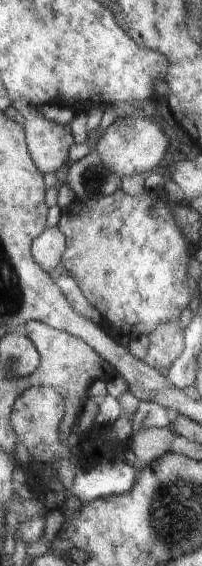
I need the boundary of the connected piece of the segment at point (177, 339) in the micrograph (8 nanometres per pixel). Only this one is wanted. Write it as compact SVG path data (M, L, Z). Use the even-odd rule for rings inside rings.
M179 320L161 323L149 335L151 344L144 361L159 371L168 370L171 364L183 354L185 343Z

